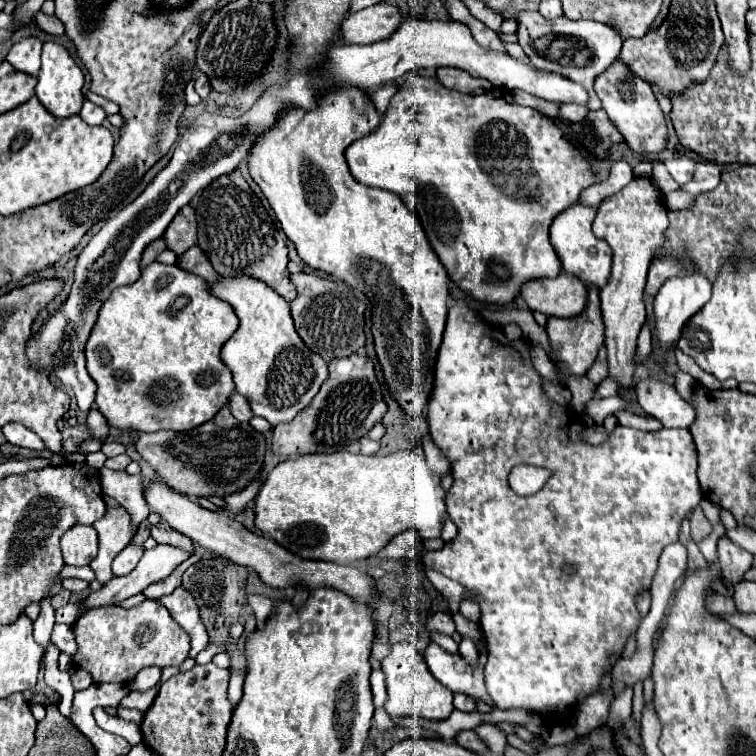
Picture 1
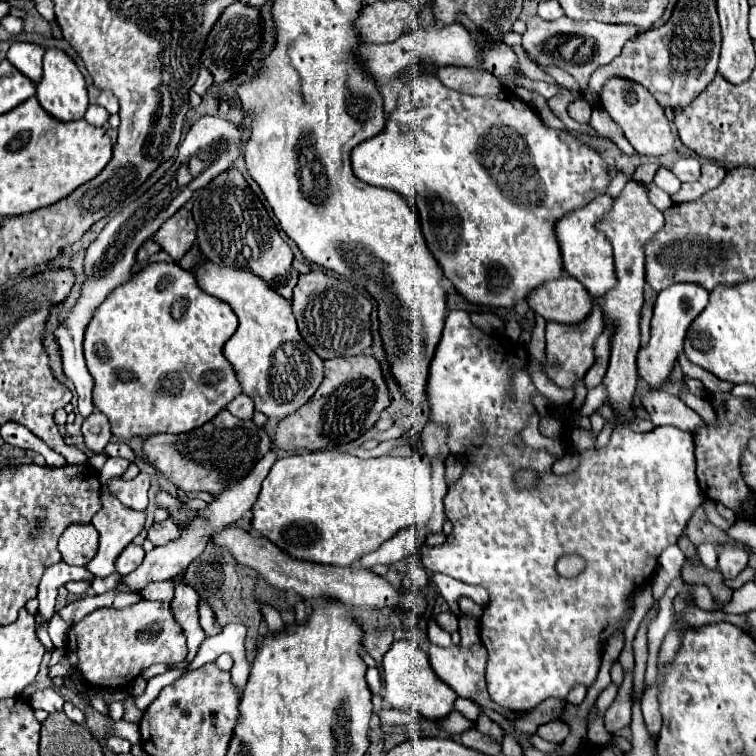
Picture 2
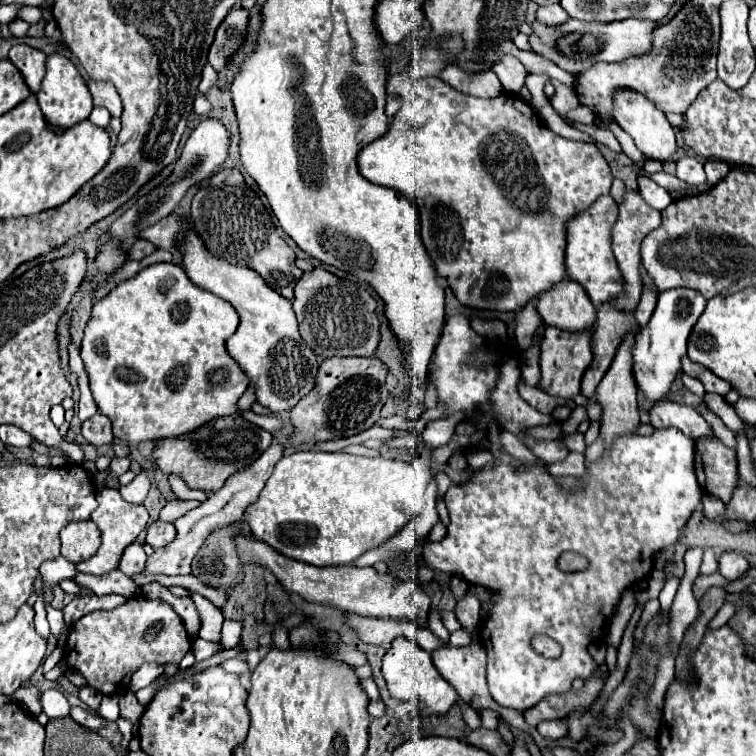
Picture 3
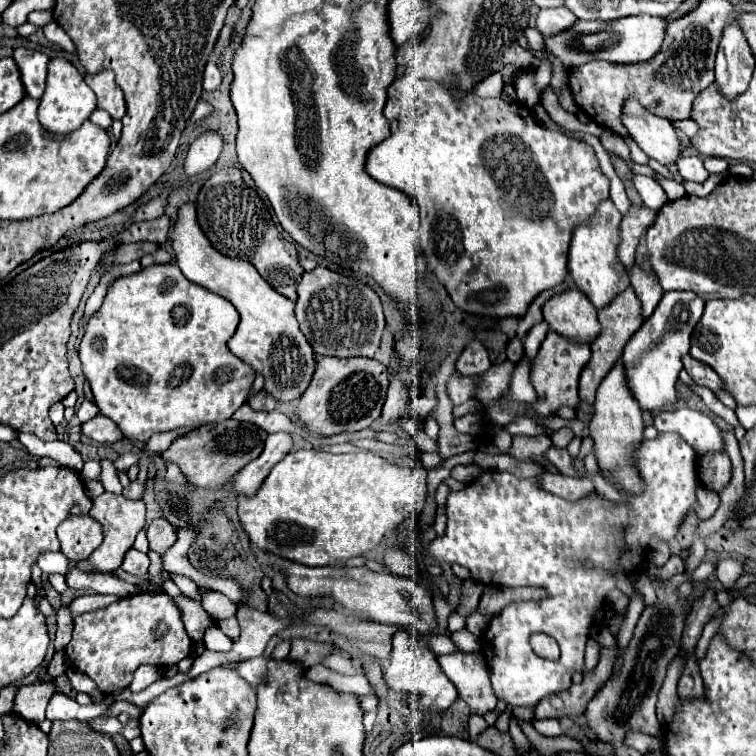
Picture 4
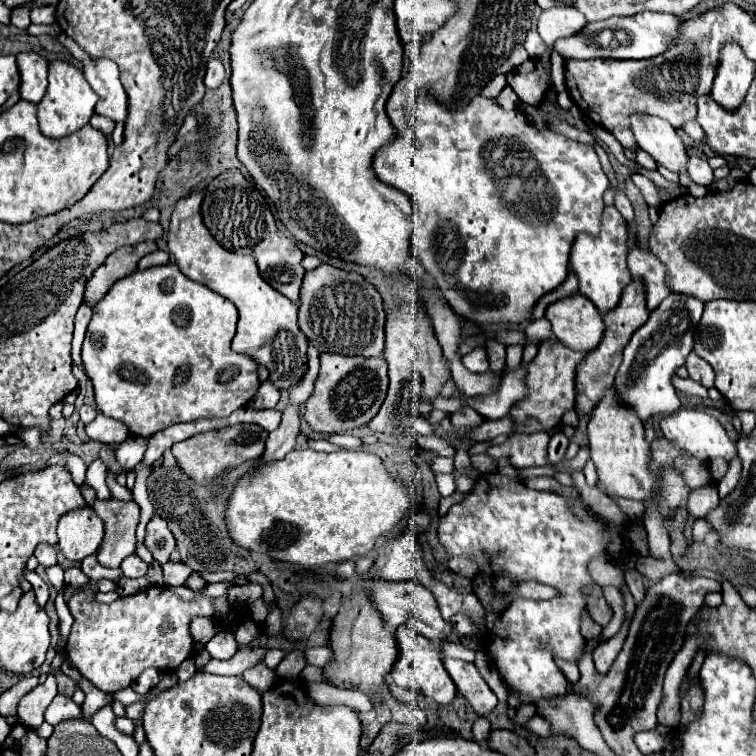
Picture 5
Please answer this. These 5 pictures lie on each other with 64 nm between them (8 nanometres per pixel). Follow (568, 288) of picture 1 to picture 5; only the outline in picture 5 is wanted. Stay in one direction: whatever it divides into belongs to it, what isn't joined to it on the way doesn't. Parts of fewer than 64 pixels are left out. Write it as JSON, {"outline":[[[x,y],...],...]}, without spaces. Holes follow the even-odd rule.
{"outline":[[[582,294],[566,296],[546,308],[554,336],[568,348],[590,352],[604,334],[604,322],[596,306]]]}

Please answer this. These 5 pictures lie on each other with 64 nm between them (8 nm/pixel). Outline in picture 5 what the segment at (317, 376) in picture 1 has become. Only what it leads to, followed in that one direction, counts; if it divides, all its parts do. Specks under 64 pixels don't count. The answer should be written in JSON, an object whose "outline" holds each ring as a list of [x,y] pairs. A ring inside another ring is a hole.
{"outline":[[[202,192],[190,194],[176,202],[170,232],[168,232],[168,248],[174,254],[174,260],[184,276],[192,278],[208,286],[210,290],[218,292],[220,296],[228,298],[240,314],[238,332],[232,340],[232,350],[252,358],[258,366],[268,368],[270,382],[286,394],[300,376],[304,376],[304,368],[308,364],[308,342],[296,322],[298,306],[276,292],[258,272],[258,266],[252,256],[246,254],[230,254],[228,250],[220,248],[220,244],[212,238],[206,230],[202,216],[200,216]]]}

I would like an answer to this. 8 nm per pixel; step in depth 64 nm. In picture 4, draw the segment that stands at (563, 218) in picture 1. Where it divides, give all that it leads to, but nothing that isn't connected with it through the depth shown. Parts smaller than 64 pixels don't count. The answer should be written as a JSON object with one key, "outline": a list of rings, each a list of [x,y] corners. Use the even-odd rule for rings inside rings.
{"outline":[[[606,198],[598,204],[594,216],[588,218],[584,224],[578,224],[572,232],[570,252],[568,252],[568,274],[596,308],[608,306],[616,294],[620,294],[622,290],[630,286],[630,278],[616,256],[620,220],[622,220],[622,214],[614,206],[614,202]]]}

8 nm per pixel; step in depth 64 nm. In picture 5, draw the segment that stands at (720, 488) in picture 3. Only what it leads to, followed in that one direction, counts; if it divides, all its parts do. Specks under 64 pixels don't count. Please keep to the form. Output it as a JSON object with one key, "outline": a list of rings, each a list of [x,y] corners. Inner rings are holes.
{"outline":[[[708,460],[708,470],[710,470],[710,476],[712,476],[712,482],[716,484],[728,472],[728,464],[724,464],[724,460]]]}

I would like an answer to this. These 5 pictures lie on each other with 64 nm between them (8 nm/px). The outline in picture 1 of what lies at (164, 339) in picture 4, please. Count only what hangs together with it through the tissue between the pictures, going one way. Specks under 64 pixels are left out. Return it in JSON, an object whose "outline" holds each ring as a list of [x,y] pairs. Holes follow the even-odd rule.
{"outline":[[[152,262],[150,266],[142,268],[142,276],[128,286],[120,286],[110,294],[110,300],[104,302],[104,306],[98,312],[98,320],[96,326],[86,342],[86,364],[88,364],[88,374],[92,376],[92,380],[98,384],[98,392],[96,392],[96,408],[106,416],[108,424],[120,430],[140,430],[140,432],[156,432],[156,430],[192,430],[204,422],[208,422],[210,418],[214,418],[214,414],[228,402],[230,392],[234,390],[234,382],[232,382],[232,374],[230,370],[224,366],[224,362],[220,360],[220,348],[222,344],[236,332],[238,328],[238,316],[234,314],[234,308],[216,298],[210,288],[208,282],[188,270],[182,270],[180,266],[166,266],[160,262]]]}

